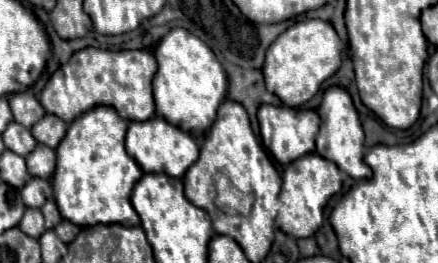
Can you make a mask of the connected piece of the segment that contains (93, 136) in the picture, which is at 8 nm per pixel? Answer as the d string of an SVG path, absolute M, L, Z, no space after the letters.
M101 104L69 124L65 138L57 146L57 168L51 180L55 202L65 220L79 226L139 226L139 216L131 206L131 190L143 172L125 152L125 132L127 120L115 108Z

